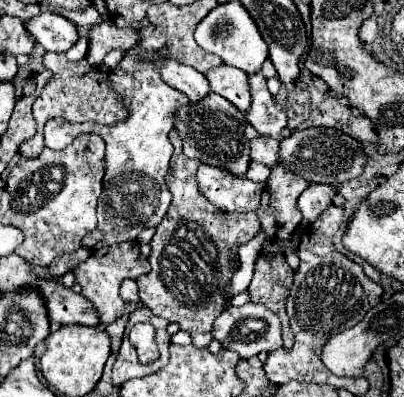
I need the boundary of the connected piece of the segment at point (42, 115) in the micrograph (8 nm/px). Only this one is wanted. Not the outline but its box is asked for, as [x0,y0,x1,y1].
[20,52,126,156]

